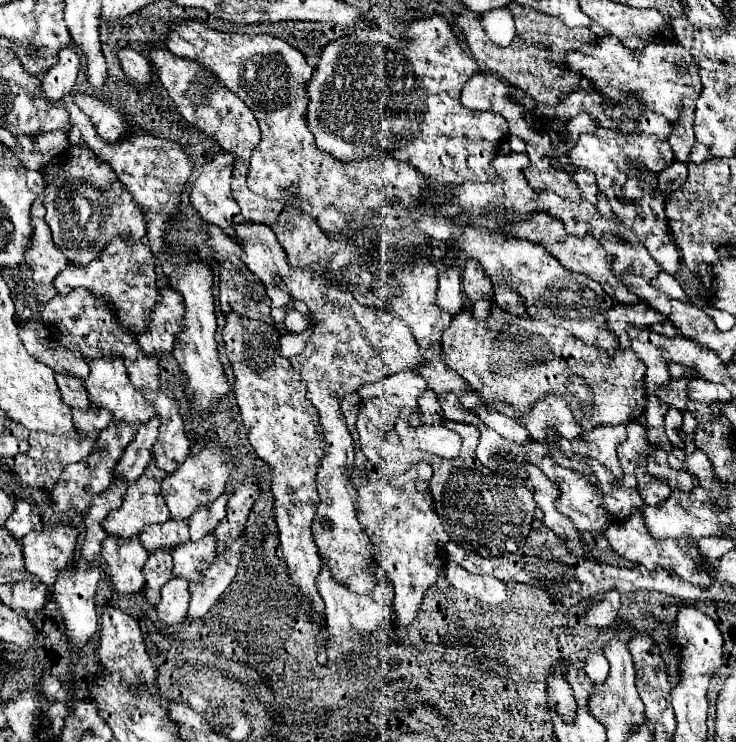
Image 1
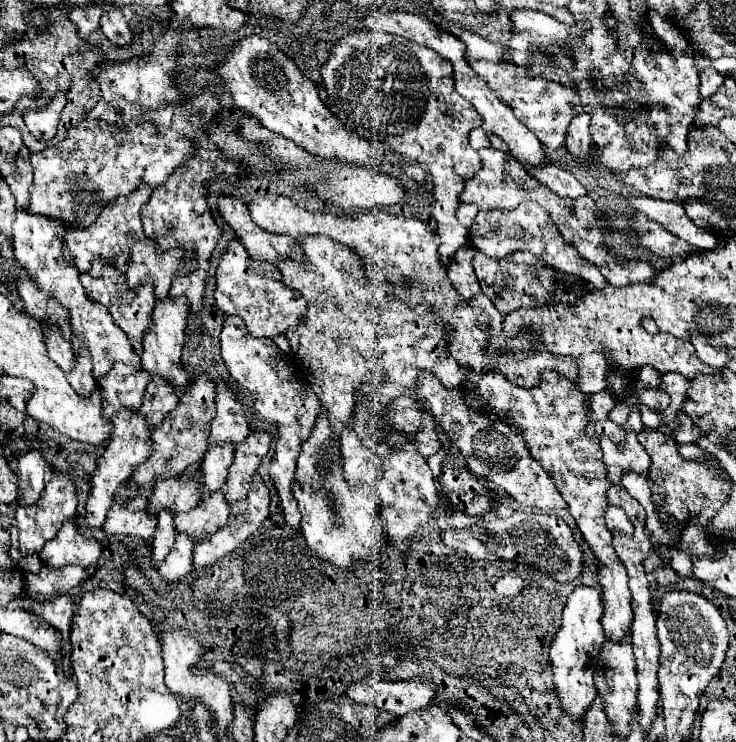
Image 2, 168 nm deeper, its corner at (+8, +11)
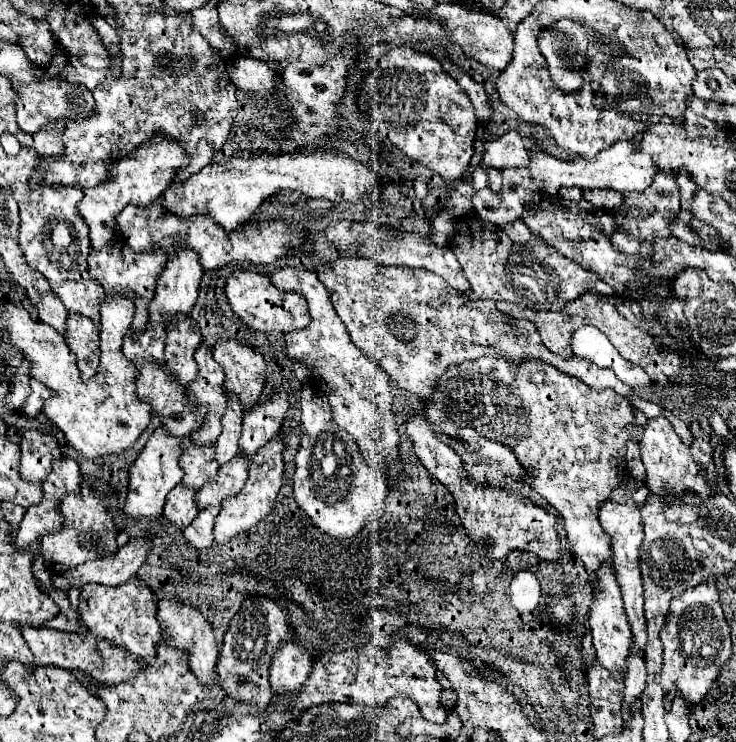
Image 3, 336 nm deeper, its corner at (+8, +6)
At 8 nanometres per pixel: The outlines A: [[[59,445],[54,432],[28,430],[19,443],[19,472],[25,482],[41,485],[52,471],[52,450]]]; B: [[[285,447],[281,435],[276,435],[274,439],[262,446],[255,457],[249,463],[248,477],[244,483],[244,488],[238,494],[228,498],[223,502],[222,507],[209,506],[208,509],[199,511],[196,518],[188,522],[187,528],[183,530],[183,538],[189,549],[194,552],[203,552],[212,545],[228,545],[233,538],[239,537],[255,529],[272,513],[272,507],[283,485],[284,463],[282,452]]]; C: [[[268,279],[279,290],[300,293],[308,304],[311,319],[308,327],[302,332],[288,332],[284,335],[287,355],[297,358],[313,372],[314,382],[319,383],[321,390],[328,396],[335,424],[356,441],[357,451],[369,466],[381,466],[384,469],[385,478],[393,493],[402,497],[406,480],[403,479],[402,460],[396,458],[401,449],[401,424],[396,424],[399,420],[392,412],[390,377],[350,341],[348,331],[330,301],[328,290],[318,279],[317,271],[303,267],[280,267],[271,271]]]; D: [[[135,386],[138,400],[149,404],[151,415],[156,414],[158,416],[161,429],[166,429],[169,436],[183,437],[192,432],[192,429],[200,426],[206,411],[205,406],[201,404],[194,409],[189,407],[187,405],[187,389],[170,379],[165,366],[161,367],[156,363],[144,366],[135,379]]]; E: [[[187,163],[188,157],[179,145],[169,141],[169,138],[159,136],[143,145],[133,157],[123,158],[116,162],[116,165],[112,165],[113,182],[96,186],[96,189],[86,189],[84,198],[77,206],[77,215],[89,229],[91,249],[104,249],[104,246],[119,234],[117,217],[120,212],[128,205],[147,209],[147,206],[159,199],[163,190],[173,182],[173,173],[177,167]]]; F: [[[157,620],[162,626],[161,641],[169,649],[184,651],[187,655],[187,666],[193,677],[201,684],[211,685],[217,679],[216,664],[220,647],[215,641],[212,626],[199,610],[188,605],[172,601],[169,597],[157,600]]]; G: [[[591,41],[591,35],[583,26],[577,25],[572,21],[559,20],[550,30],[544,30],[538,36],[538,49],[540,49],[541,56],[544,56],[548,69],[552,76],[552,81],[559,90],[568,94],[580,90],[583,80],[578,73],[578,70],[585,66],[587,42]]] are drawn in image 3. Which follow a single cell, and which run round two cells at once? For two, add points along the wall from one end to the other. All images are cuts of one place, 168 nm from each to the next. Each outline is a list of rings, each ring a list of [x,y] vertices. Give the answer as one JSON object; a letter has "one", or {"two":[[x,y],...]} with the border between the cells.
{"A":"one","B":{"two":[[221,507],[215,517],[212,528],[212,541],[214,543]]},"C":"one","D":"one","E":"one","F":"one","G":"one"}

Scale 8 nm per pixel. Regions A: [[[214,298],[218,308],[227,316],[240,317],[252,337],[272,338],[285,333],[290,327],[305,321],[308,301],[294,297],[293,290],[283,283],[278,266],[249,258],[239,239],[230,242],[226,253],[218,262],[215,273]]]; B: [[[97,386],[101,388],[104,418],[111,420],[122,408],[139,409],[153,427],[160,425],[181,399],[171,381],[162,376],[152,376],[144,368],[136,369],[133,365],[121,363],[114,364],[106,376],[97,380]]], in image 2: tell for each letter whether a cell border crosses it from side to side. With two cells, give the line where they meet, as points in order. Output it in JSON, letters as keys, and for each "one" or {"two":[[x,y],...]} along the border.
{"A":"one","B":{"two":[[153,376],[144,390],[139,408]]}}

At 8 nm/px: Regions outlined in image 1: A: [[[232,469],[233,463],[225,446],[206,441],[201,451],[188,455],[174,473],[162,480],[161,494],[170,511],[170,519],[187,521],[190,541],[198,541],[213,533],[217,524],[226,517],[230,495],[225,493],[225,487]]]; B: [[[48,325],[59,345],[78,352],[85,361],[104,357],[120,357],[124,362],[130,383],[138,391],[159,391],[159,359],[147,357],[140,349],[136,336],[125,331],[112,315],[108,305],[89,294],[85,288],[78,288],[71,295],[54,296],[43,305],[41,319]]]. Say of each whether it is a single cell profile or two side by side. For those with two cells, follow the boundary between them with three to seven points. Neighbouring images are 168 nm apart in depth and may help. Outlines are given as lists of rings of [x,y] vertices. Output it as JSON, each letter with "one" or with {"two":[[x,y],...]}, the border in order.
{"A":{"two":[[224,493],[218,495],[210,503],[201,505],[187,521]]},"B":"one"}

